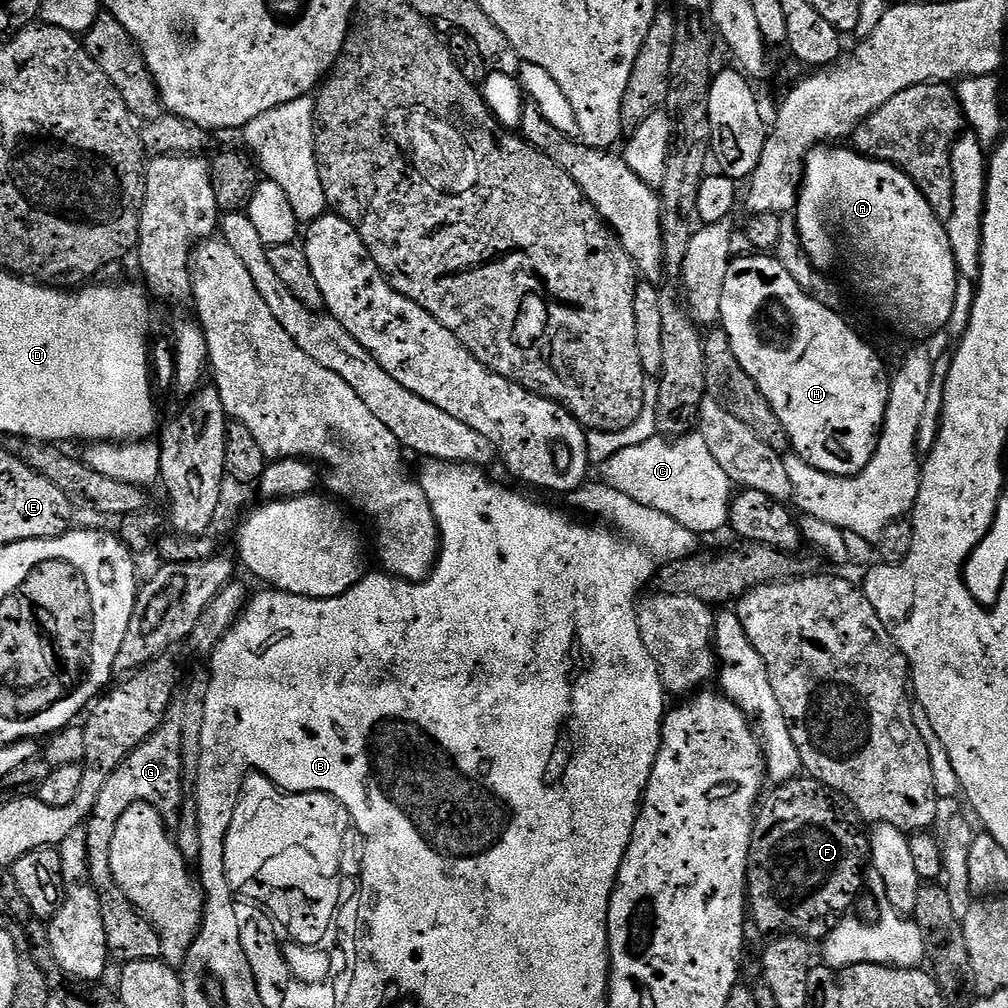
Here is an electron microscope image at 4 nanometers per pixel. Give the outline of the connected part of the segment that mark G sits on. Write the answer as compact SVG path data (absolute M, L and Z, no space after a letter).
M172 714L165 719L150 738L146 738L130 755L116 767L114 774L102 786L96 796L94 810L86 821L86 854L90 858L90 882L102 906L102 923L106 926L108 954L113 961L121 965L139 960L158 960L162 956L160 936L152 929L152 924L135 906L128 901L126 894L114 882L110 870L110 841L114 838L114 829L118 818L135 804L149 804L160 811L165 824L175 825L180 807L186 795L184 789L186 777L182 766L182 722L179 715Z

